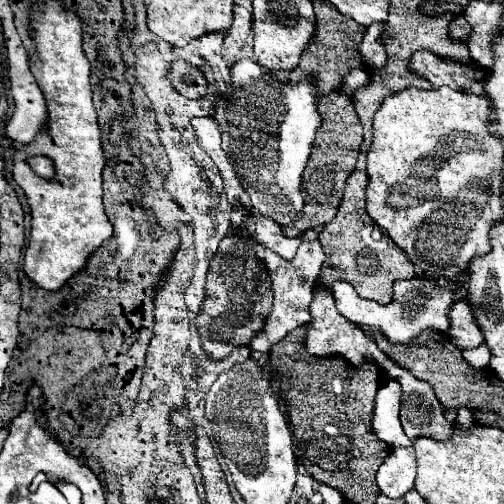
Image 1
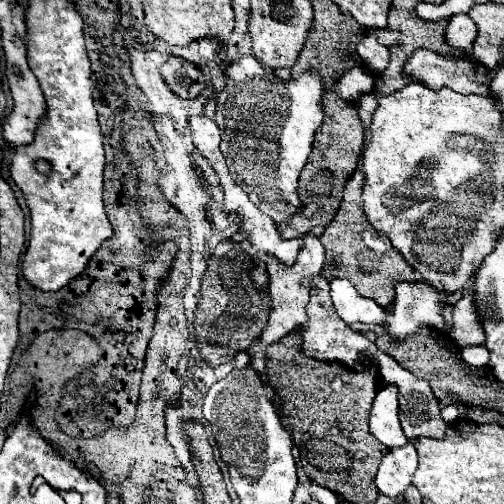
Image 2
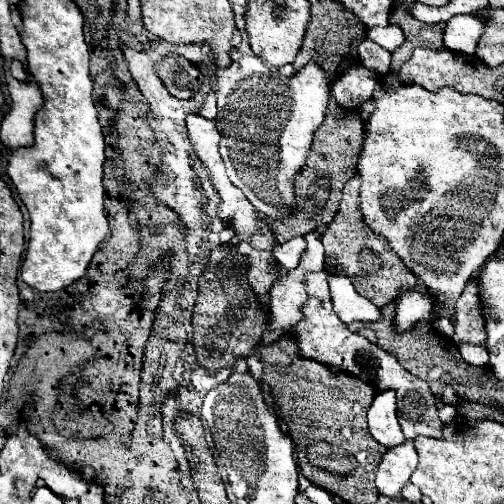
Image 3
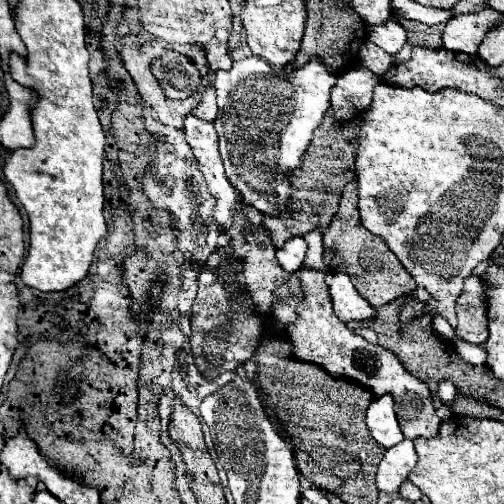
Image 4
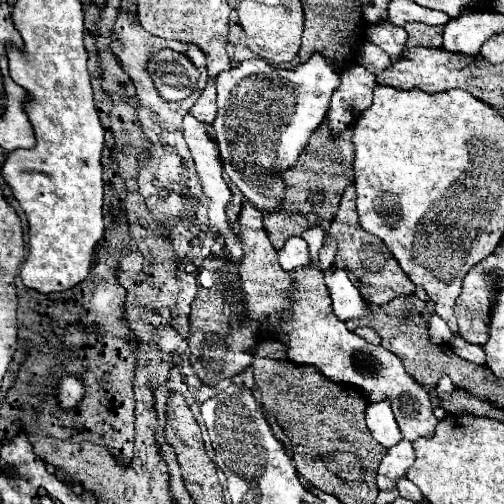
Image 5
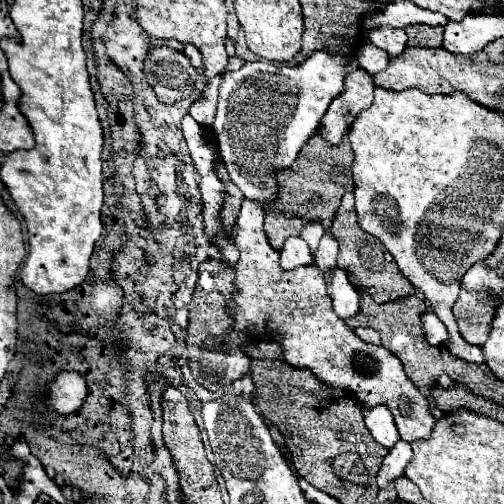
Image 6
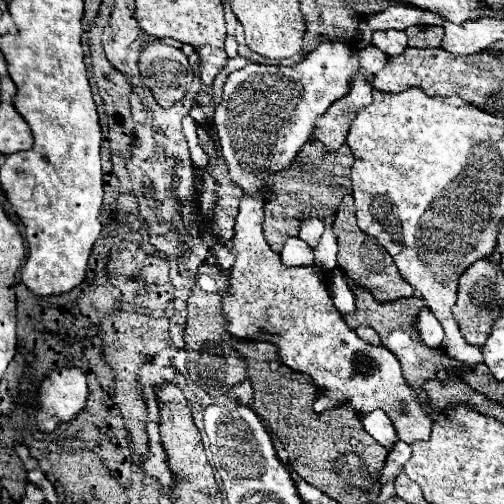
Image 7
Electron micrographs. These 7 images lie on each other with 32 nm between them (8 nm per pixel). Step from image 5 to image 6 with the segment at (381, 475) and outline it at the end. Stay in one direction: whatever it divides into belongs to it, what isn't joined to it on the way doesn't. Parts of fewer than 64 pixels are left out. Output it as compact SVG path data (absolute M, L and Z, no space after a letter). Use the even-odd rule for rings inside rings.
M404 440L396 442L396 446L388 450L388 454L380 466L378 486L386 488L388 484L396 482L396 478L400 478L404 474L404 468L412 462L412 458L414 458L414 452L412 452L411 444Z

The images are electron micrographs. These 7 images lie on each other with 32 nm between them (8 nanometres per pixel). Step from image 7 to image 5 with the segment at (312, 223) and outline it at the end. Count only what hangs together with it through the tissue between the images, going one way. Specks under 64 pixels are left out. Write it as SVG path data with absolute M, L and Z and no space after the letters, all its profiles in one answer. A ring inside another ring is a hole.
M320 226L310 228L310 232L304 232L302 238L308 242L308 250L310 250L310 266L320 266L320 248L322 248L322 240L324 240L324 230Z

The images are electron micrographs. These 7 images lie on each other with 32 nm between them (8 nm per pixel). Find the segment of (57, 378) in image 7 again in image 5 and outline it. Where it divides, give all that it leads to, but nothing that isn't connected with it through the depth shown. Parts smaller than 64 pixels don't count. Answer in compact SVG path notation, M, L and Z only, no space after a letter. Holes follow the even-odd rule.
M64 376L58 384L58 404L62 408L72 408L76 406L76 402L80 402L84 390L82 390L82 382L76 376Z

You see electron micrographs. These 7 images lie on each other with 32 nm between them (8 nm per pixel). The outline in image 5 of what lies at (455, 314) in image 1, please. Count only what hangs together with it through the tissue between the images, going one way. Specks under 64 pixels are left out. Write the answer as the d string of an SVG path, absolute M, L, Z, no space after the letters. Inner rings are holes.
M472 268L462 284L462 294L456 300L458 336L472 344L486 344L488 340L488 320L490 306L494 300L494 290L498 282L488 272L478 272Z

